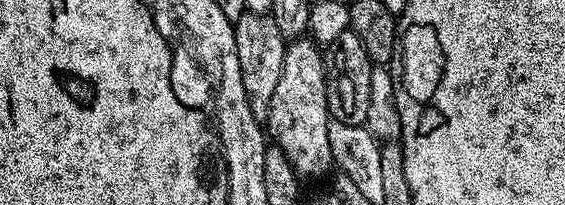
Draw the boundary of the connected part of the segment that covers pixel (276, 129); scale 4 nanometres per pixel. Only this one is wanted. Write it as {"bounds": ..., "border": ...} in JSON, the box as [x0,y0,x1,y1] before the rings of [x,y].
{"bounds":[265,38,333,178],"border":[[[295,38],[288,43],[281,82],[277,82],[277,88],[273,90],[273,102],[269,102],[269,114],[265,121],[270,139],[283,151],[300,178],[323,176],[333,168],[323,57],[320,45],[310,38]]]}

